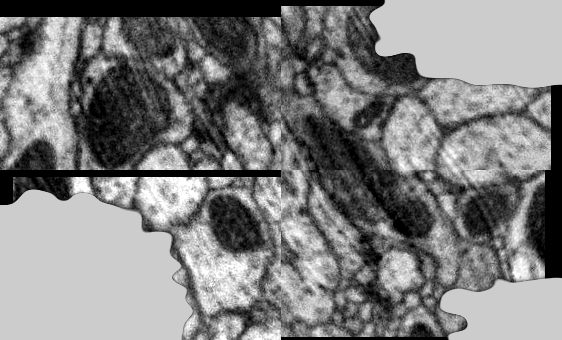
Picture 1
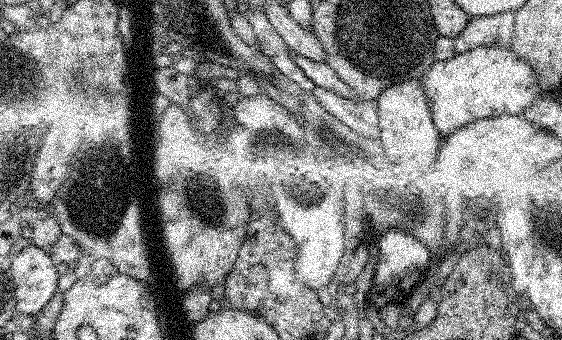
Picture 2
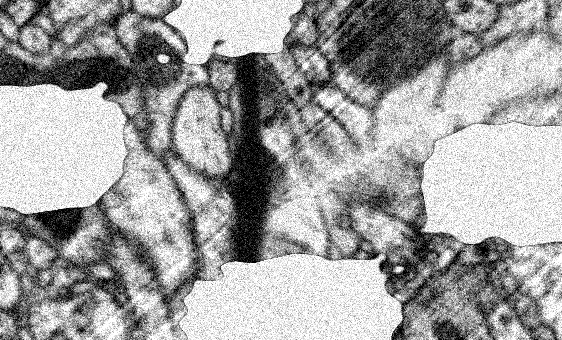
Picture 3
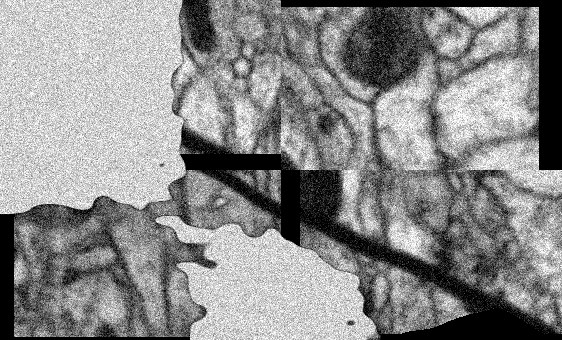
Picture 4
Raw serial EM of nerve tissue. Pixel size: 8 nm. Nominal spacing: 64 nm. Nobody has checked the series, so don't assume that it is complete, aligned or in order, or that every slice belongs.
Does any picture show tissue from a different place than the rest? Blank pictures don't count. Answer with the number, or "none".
none

